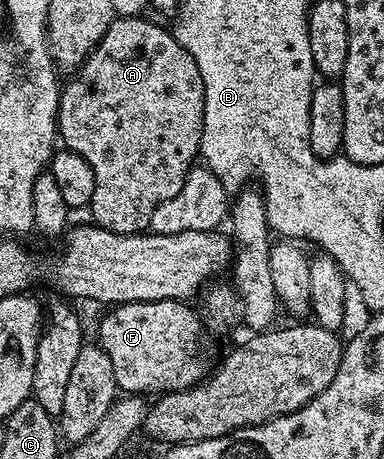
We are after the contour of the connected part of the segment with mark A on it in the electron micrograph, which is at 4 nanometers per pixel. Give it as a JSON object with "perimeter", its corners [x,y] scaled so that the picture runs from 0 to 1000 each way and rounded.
{"perimeter":[[[375,35],[310,37],[292,41],[273,76],[219,129],[216,142],[195,155],[193,166],[174,181],[164,181],[156,198],[156,246],[151,251],[151,301],[174,325],[203,331],[224,357],[234,357],[245,375],[245,427],[234,442],[240,484],[253,492],[276,497],[286,505],[310,510],[362,510],[383,503],[406,466],[406,455],[424,451],[445,431],[464,427],[479,390],[492,370],[503,368],[521,333],[521,298],[526,296],[526,270],[531,268],[531,194],[526,192],[526,166],[516,157],[516,139],[505,139],[505,122],[474,105],[474,96],[451,78],[445,63],[414,57],[406,48],[383,48]]]}

